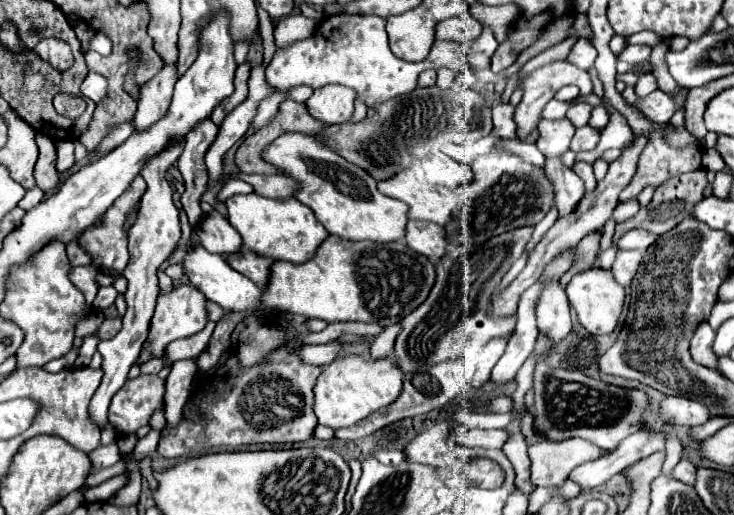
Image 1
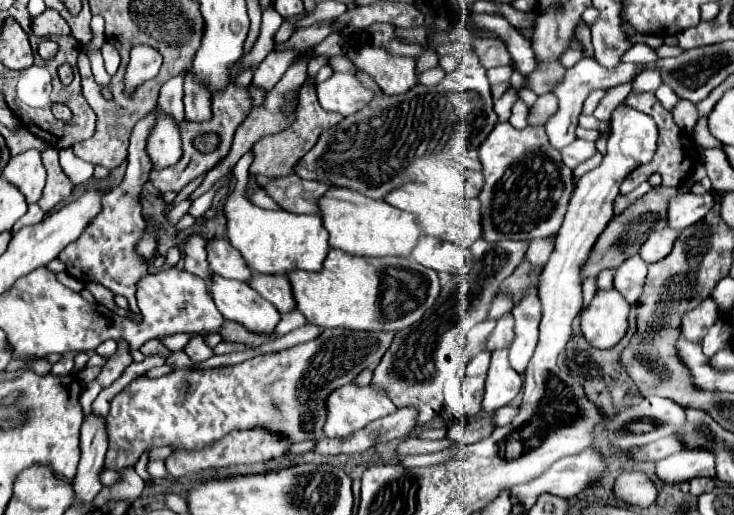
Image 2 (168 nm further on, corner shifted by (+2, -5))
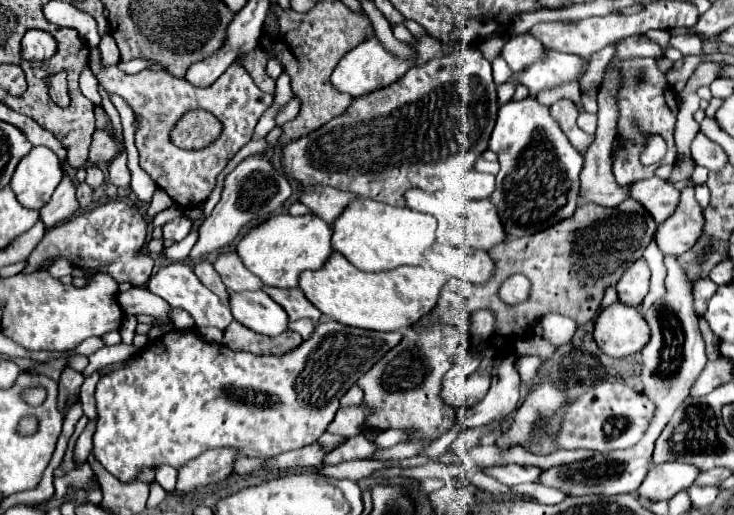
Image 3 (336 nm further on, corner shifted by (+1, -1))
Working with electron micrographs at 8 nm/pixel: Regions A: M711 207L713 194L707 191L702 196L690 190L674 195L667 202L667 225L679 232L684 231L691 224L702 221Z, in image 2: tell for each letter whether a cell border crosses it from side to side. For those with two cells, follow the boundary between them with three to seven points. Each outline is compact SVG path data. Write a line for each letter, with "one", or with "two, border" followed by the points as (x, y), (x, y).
A: one

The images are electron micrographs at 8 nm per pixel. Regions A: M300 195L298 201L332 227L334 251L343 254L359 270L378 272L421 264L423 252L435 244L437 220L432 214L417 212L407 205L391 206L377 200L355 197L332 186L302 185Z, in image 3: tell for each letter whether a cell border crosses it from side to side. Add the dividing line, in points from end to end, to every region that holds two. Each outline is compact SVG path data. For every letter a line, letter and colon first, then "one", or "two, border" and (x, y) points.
A: two, border (355, 197), (335, 218), (331, 225)

